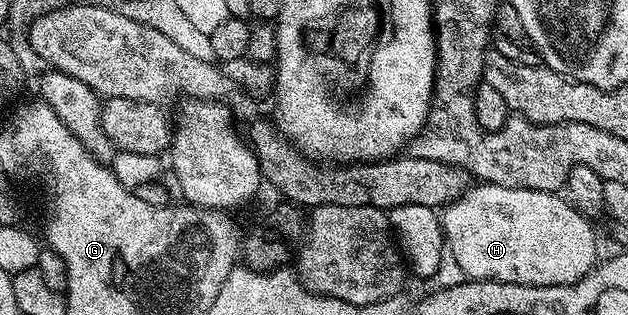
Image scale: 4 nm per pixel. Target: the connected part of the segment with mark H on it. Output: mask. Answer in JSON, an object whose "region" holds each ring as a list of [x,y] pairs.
{"region":[[[478,182],[467,188],[459,200],[453,200],[441,209],[440,219],[449,255],[460,262],[460,270],[464,270],[464,274],[471,280],[495,280],[528,286],[574,284],[587,276],[600,260],[598,240],[590,225],[593,223],[568,199],[552,192]]]}

